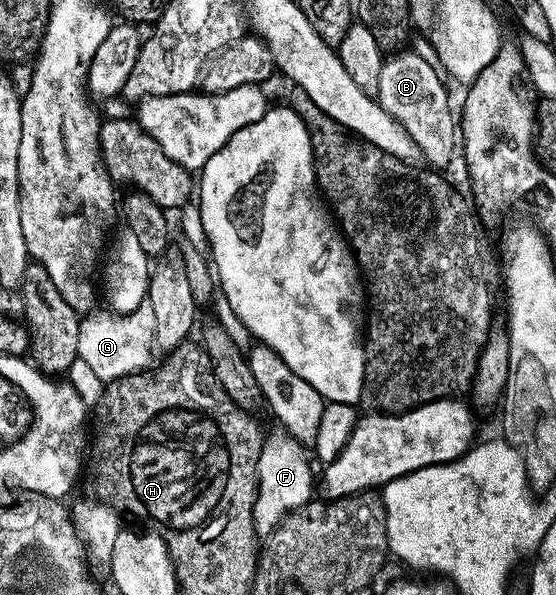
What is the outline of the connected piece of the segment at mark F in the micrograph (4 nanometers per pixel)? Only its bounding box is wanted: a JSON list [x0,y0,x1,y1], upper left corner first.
[253,428,314,535]

